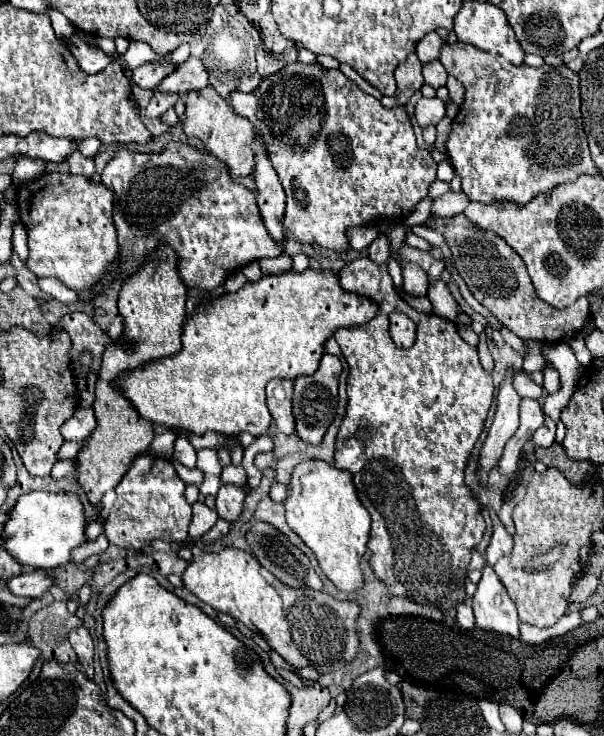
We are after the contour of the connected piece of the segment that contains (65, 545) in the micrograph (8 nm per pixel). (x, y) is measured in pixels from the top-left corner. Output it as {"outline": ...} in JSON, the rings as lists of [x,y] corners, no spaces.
{"outline":[[[28,492],[18,498],[16,506],[8,514],[4,528],[4,548],[28,570],[44,568],[52,570],[64,566],[72,560],[72,550],[84,546],[88,540],[84,536],[88,522],[84,516],[82,502],[72,492],[48,494],[48,492]]]}

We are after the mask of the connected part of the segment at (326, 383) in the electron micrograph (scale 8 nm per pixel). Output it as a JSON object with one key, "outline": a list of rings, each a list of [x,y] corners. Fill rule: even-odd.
{"outline":[[[324,354],[320,360],[320,368],[312,376],[300,376],[294,380],[294,400],[292,412],[296,418],[296,432],[302,440],[310,444],[320,444],[324,432],[332,424],[338,406],[338,378],[342,372],[340,358],[332,354]]]}

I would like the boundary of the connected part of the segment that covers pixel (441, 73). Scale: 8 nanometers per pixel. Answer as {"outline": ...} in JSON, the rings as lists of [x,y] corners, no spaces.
{"outline":[[[432,60],[432,62],[426,62],[422,66],[422,76],[424,76],[424,82],[434,86],[434,88],[440,88],[440,86],[446,86],[446,80],[448,80],[448,74],[442,66],[440,60]]]}

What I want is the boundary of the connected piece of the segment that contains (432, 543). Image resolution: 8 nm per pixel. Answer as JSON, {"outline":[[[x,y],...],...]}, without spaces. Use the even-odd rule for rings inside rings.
{"outline":[[[358,258],[354,262],[350,262],[342,272],[340,272],[340,284],[348,290],[348,292],[356,292],[362,296],[368,296],[372,300],[378,302],[380,306],[380,316],[376,316],[376,320],[368,322],[364,328],[342,328],[340,332],[336,332],[336,342],[340,344],[346,362],[350,364],[350,376],[348,376],[348,408],[344,414],[344,420],[340,424],[340,432],[336,438],[336,458],[334,458],[334,466],[342,468],[342,470],[350,470],[354,476],[354,484],[358,490],[358,498],[362,500],[364,508],[368,510],[370,518],[372,518],[372,530],[370,530],[370,540],[368,540],[368,550],[370,550],[370,558],[368,564],[374,570],[376,578],[380,582],[384,582],[392,596],[404,596],[416,604],[432,604],[442,612],[448,612],[452,608],[456,608],[460,602],[464,602],[466,598],[466,590],[464,590],[464,580],[468,574],[468,564],[472,558],[472,550],[480,544],[484,530],[486,530],[486,522],[482,516],[482,504],[476,500],[476,496],[472,494],[472,490],[464,484],[464,470],[468,466],[468,458],[470,452],[484,428],[484,420],[488,416],[490,404],[492,404],[492,376],[490,372],[486,372],[478,360],[478,352],[468,346],[458,330],[456,324],[452,320],[444,320],[440,316],[432,316],[432,314],[424,314],[414,310],[406,300],[402,300],[392,286],[392,278],[388,274],[388,266],[386,264],[376,264],[370,258]],[[392,312],[404,312],[408,318],[412,318],[412,322],[416,324],[416,342],[412,348],[398,348],[392,342],[390,336],[390,322],[388,322],[388,314]]]}

